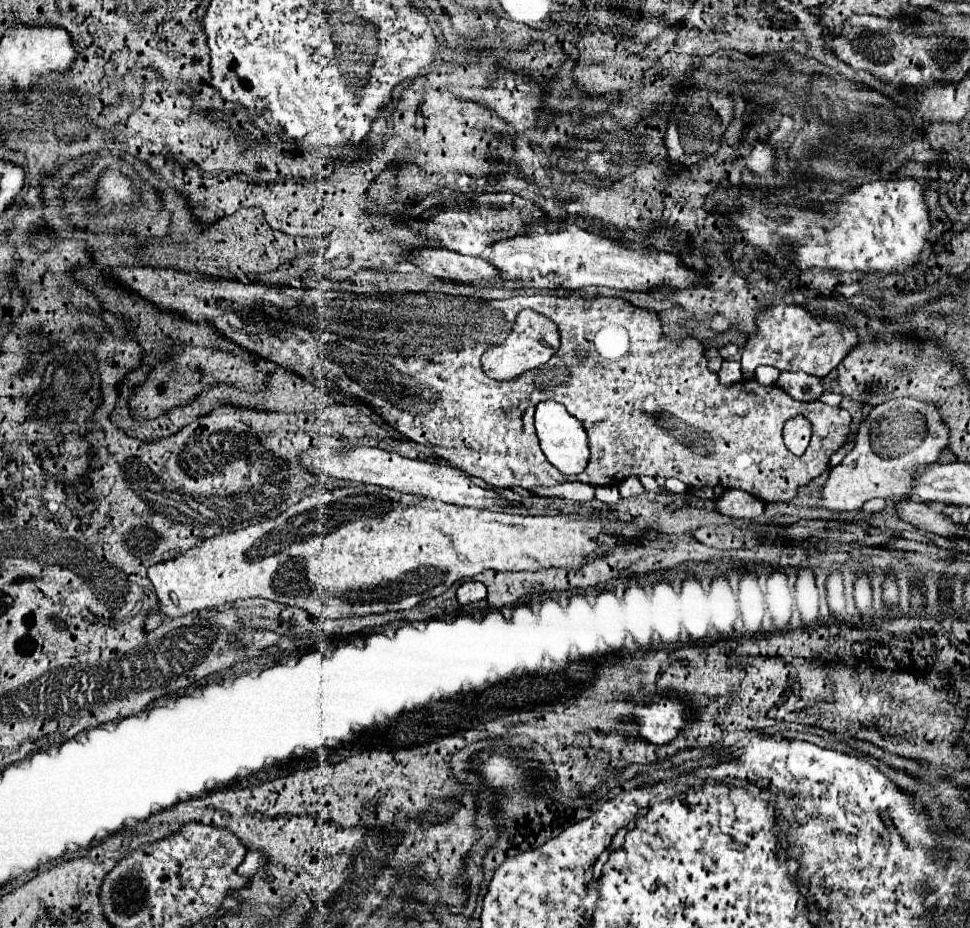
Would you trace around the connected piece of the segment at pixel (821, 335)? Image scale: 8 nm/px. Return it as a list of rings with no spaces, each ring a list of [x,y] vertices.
[[[774,306],[758,314],[758,332],[748,338],[742,352],[742,376],[750,378],[760,364],[778,368],[780,372],[806,372],[810,376],[826,378],[840,360],[858,342],[858,332],[850,324],[814,320],[806,310],[796,306]]]

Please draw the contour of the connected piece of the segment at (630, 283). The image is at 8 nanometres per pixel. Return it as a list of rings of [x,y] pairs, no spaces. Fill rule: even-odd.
[[[586,230],[578,232],[554,232],[554,234],[530,234],[514,236],[494,244],[494,256],[490,260],[504,276],[502,286],[516,288],[568,288],[580,290],[588,286],[606,286],[618,290],[650,290],[650,288],[688,288],[702,280],[694,272],[686,270],[680,260],[666,252],[638,252],[622,248],[606,238],[592,236]]]

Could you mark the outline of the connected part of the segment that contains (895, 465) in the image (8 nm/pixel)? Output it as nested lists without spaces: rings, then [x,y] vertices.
[[[898,398],[878,404],[870,410],[866,420],[862,420],[856,434],[856,446],[832,468],[828,482],[820,490],[818,506],[832,512],[852,512],[872,498],[900,500],[910,496],[908,488],[904,488],[908,476],[912,476],[918,464],[934,462],[946,444],[948,428],[932,404],[914,398]]]

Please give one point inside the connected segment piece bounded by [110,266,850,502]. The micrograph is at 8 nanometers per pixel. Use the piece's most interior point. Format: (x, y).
(650, 406)

